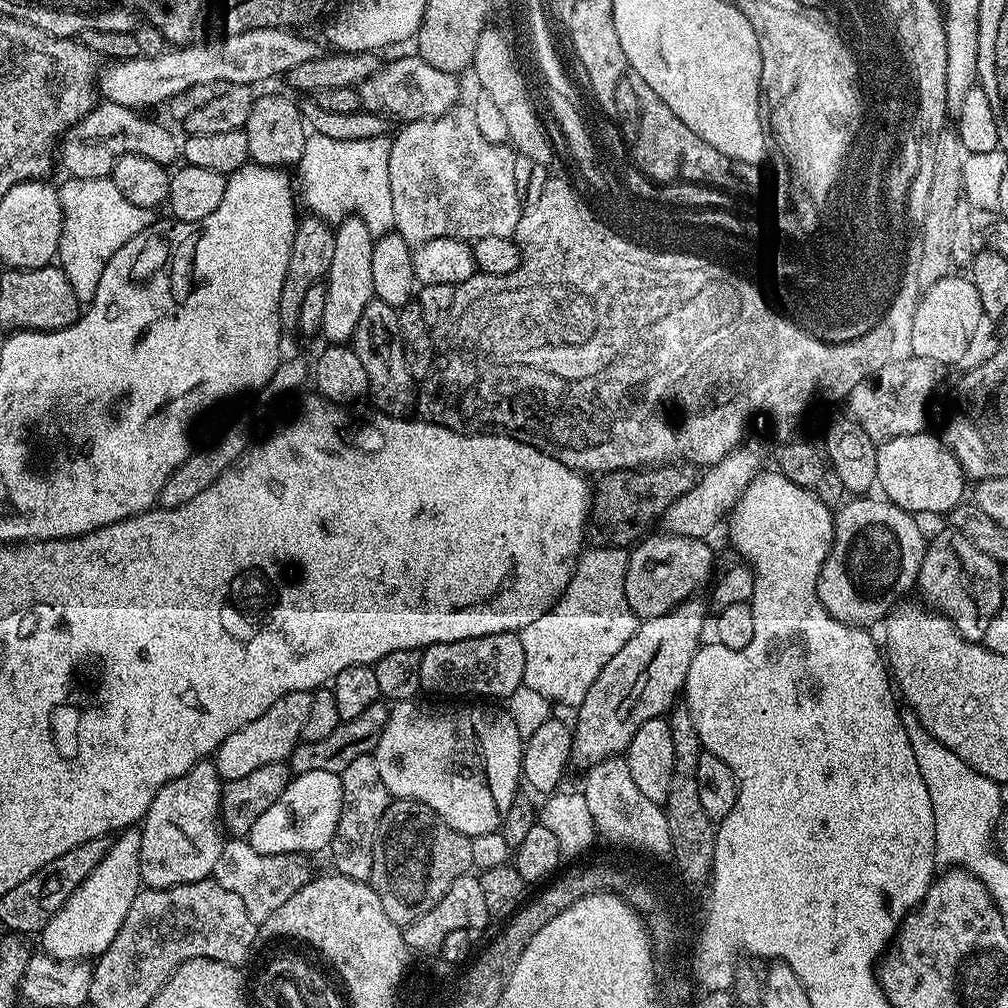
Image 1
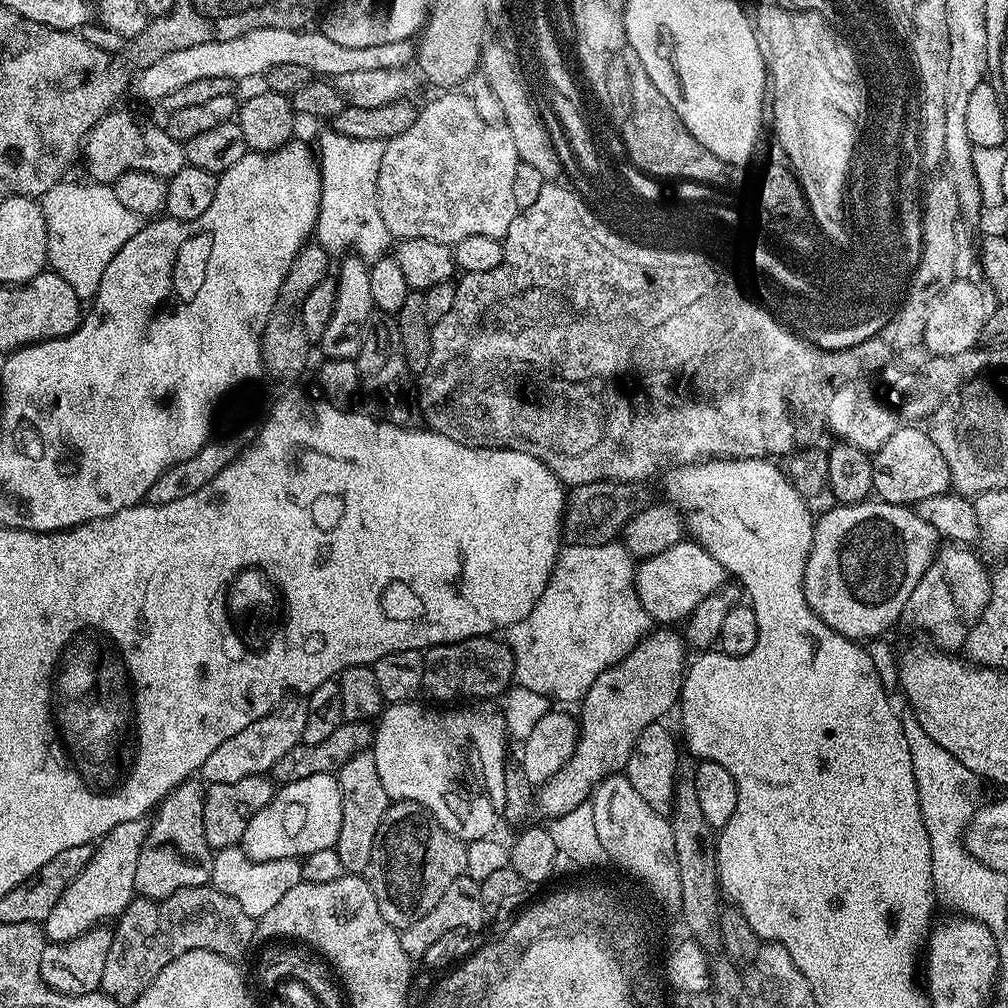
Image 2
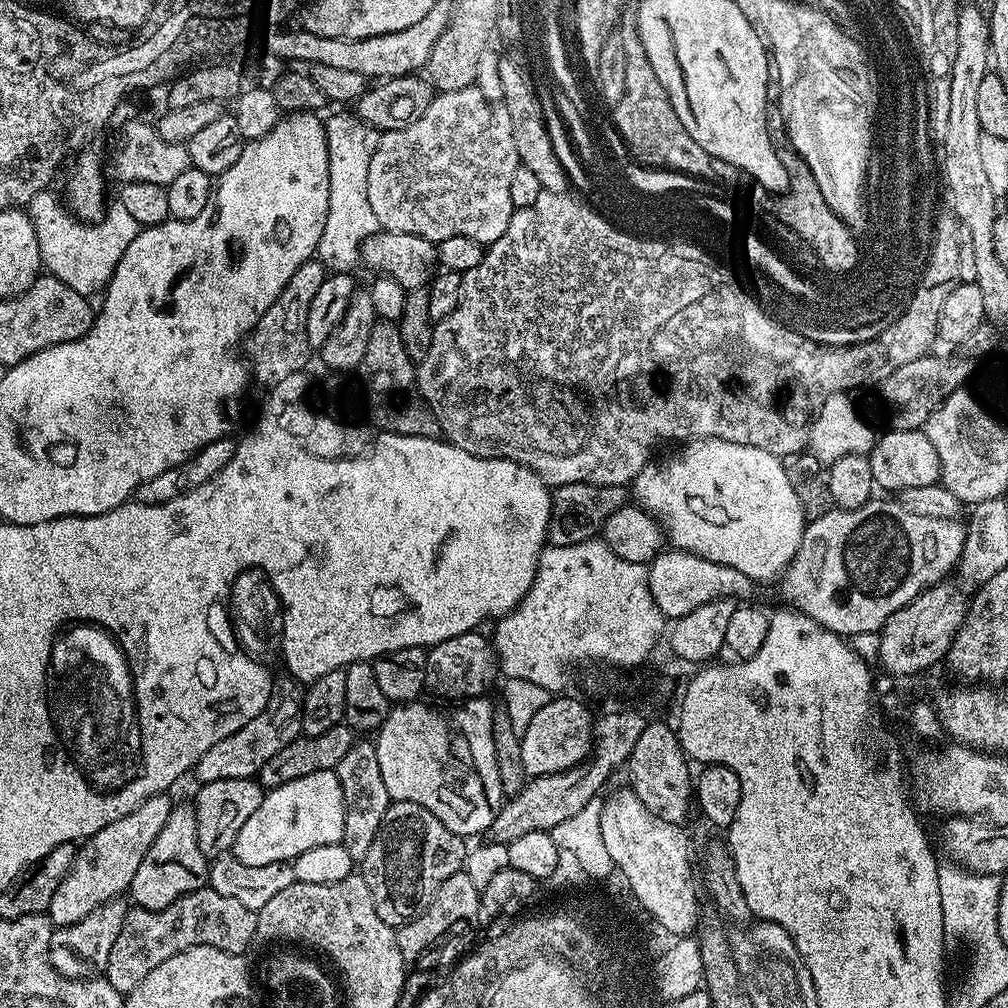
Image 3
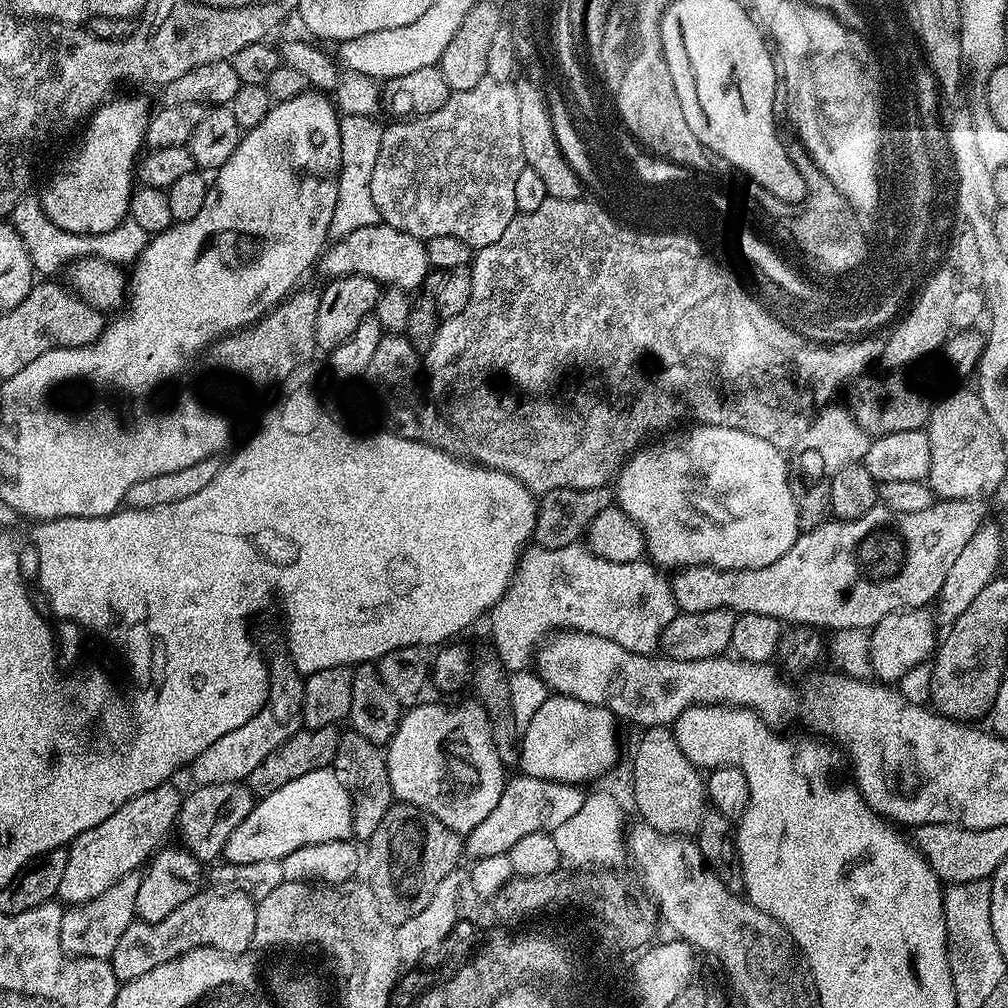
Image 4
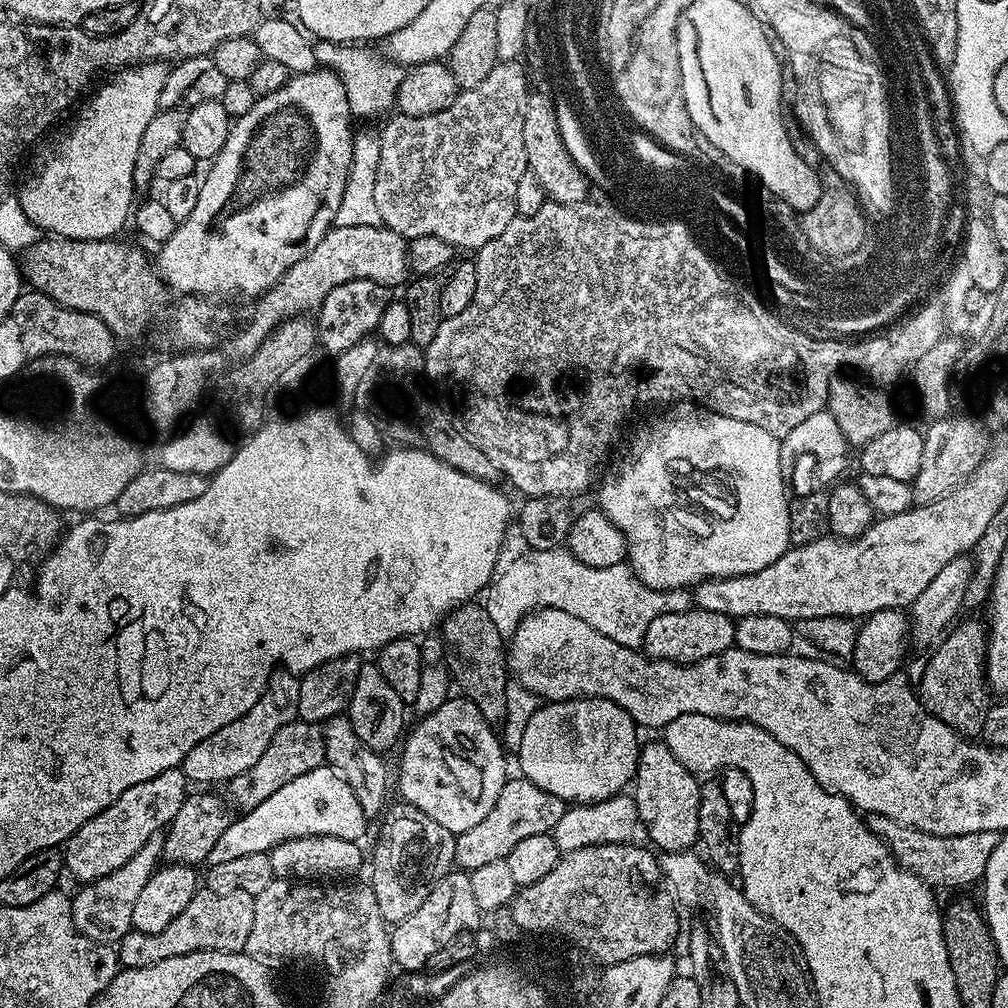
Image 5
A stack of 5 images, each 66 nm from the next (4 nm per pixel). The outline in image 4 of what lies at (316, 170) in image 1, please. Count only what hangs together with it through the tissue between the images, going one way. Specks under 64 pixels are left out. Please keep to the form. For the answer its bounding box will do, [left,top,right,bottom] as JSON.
[329,116,384,238]

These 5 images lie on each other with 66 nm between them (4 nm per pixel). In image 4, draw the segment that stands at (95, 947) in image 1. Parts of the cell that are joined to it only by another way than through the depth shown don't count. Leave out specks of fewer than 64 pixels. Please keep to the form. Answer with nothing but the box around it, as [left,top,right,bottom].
[56,782,182,905]

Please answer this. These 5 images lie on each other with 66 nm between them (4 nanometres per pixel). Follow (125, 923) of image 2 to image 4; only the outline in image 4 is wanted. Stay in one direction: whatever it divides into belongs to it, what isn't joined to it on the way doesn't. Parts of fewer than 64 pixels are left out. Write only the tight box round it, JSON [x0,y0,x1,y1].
[110,890,257,981]

